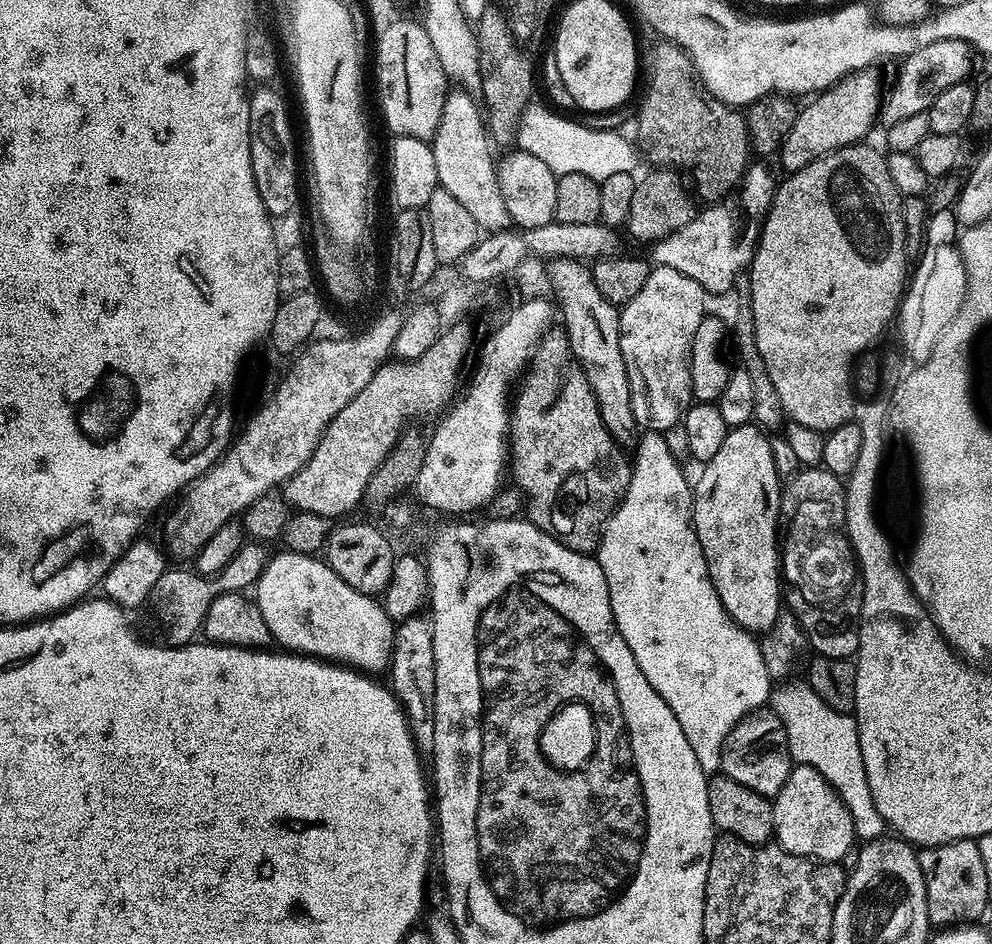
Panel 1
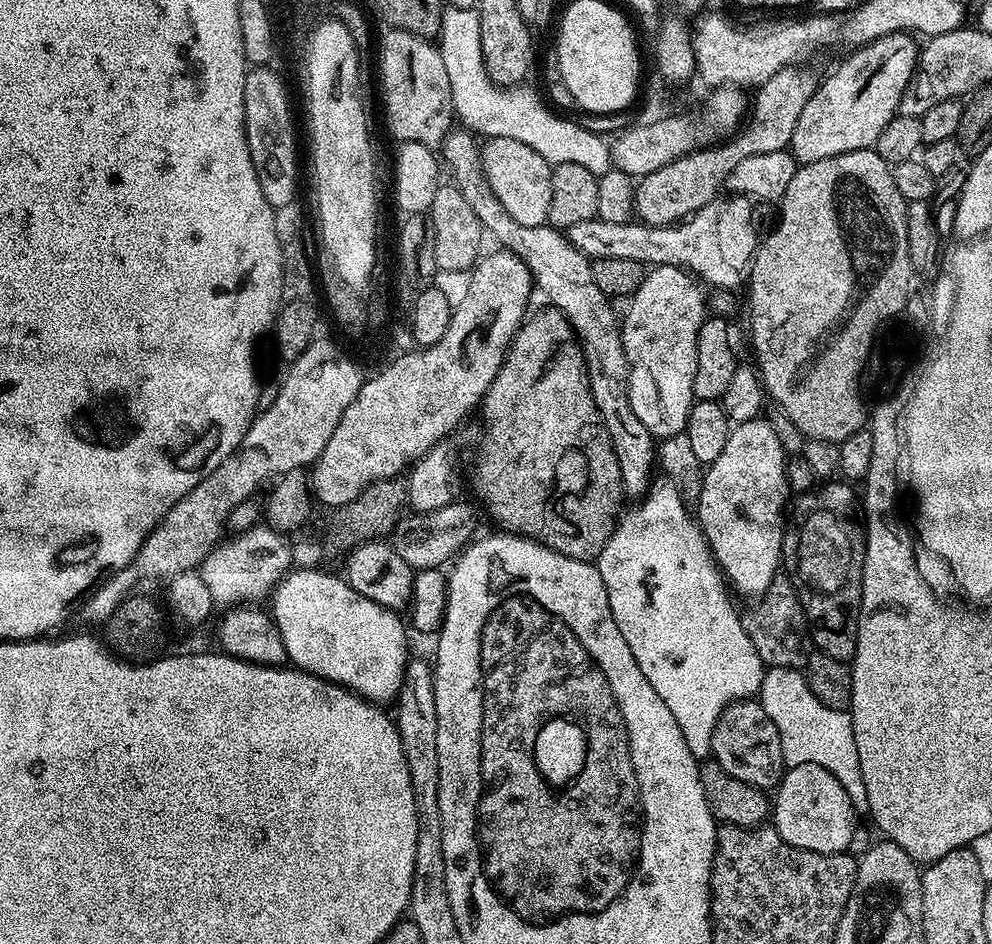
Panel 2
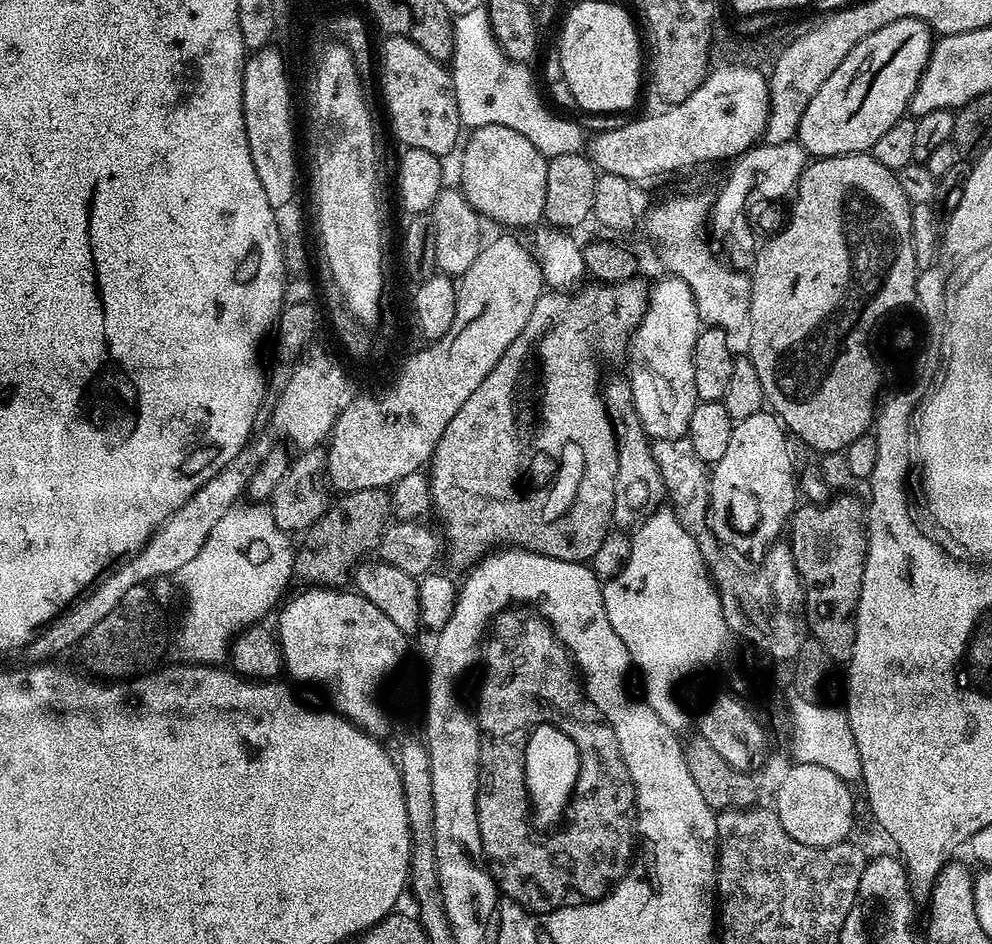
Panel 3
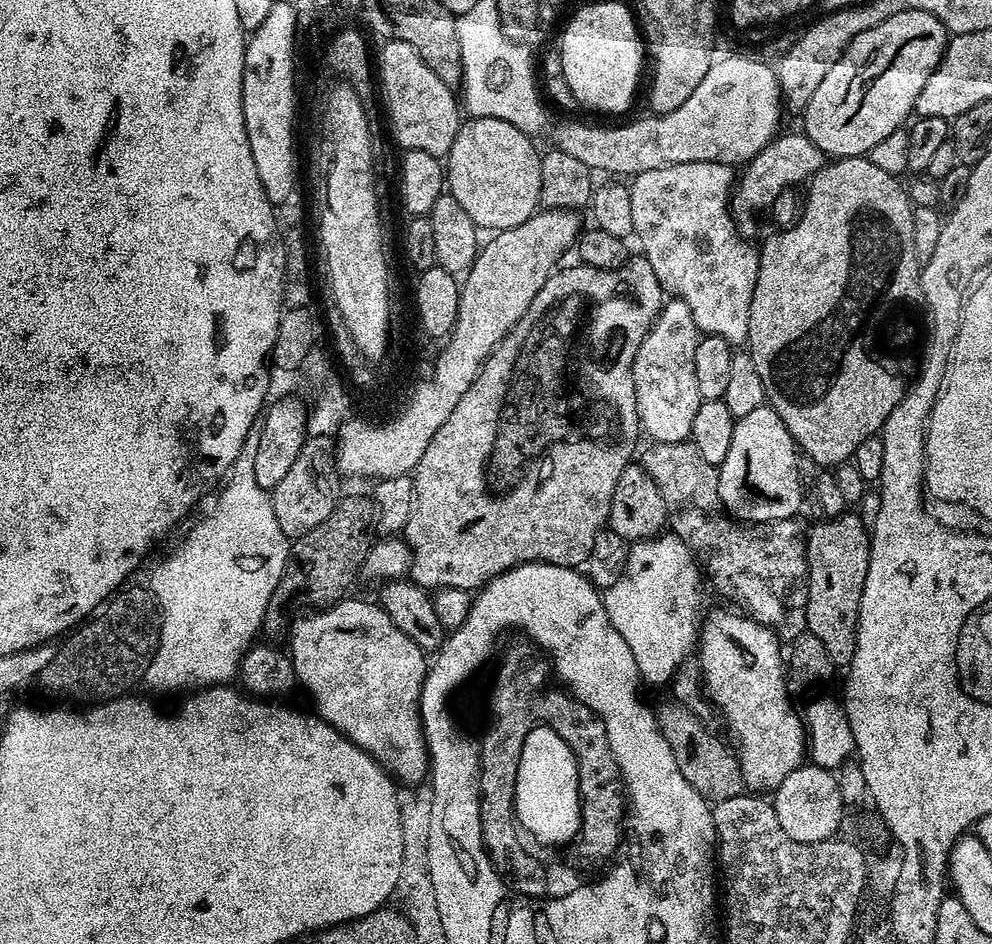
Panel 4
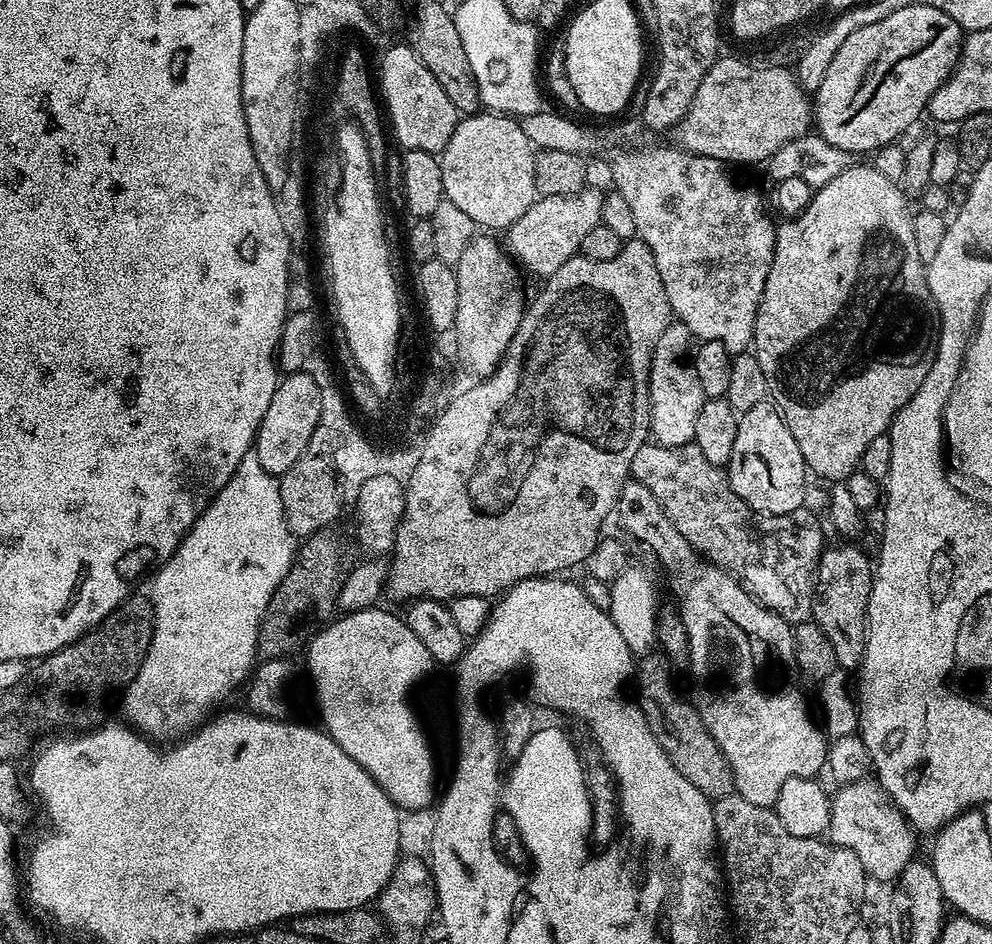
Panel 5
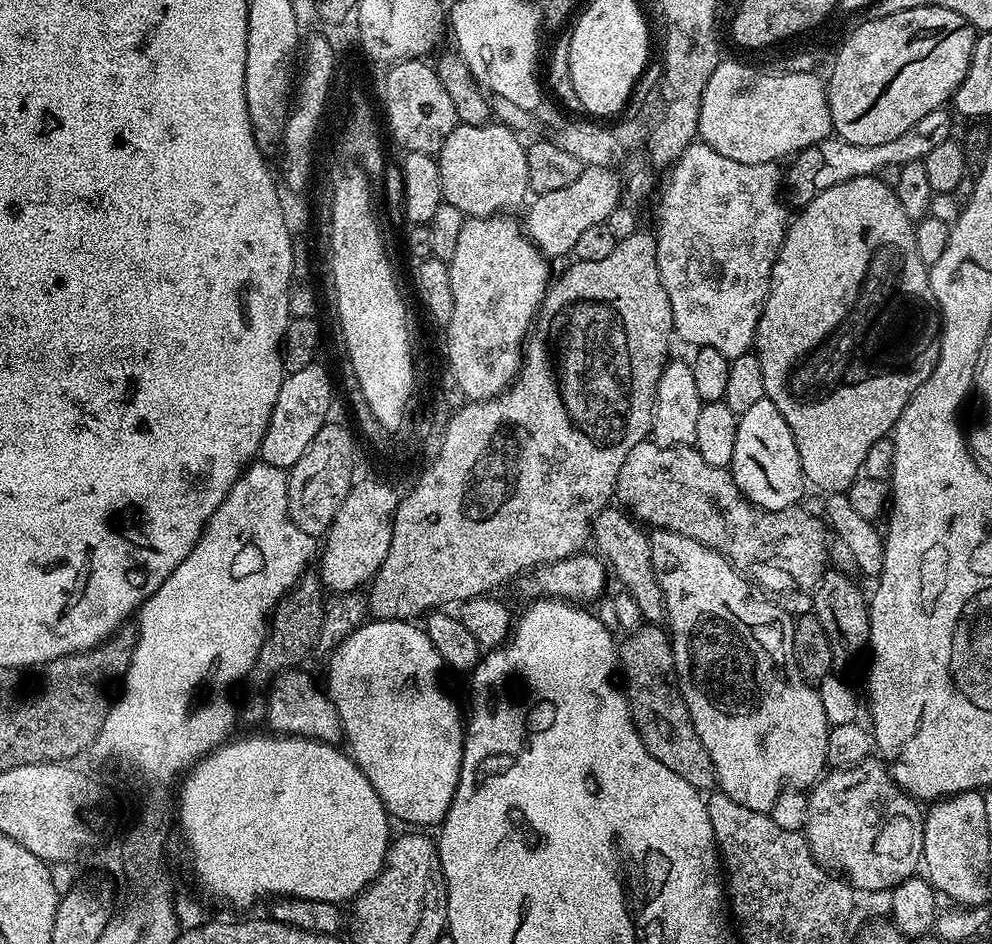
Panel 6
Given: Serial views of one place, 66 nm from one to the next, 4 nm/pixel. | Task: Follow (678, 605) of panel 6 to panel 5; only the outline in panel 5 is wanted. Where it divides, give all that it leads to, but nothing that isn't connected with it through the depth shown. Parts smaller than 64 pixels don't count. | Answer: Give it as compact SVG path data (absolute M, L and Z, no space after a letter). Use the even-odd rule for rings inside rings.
M629 479L620 490L614 512L617 517L620 515L621 526L660 559L672 579L672 588L680 599L678 611L688 639L689 667L686 672L688 676L692 675L690 699L730 766L735 793L754 805L773 807L786 778L819 777L819 772L825 771L828 758L829 741L825 729L818 723L817 717L815 720L808 713L808 704L796 689L798 680L794 675L792 659L793 625L777 612L764 607L736 577L709 564L694 551L688 539L672 525L670 518L666 518L654 494L650 494L642 482Z

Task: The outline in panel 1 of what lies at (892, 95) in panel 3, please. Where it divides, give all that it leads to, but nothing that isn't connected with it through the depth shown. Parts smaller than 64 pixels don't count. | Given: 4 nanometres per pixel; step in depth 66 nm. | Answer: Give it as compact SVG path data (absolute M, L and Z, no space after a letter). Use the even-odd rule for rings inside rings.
M869 66L848 73L837 84L809 99L807 101L809 104L797 111L794 126L781 144L778 153L785 173L791 174L802 170L802 166L806 166L811 160L817 160L827 152L861 143L867 137L864 135L871 130L872 123L874 125L877 123L882 103L880 76L876 70L875 67Z

